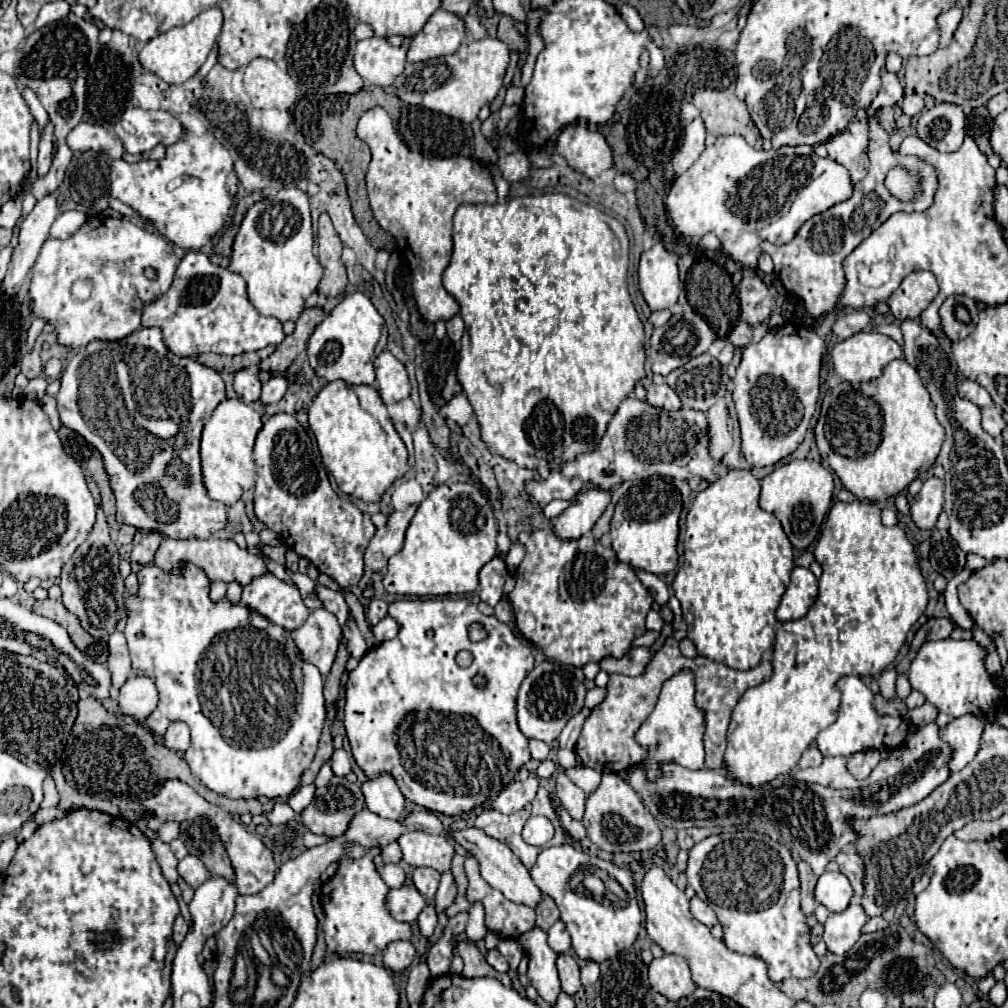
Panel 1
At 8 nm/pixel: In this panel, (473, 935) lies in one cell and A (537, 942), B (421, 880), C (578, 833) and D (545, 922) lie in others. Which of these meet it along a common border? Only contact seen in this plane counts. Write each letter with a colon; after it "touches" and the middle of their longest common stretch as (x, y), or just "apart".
A: apart
B: apart
C: apart
D: apart

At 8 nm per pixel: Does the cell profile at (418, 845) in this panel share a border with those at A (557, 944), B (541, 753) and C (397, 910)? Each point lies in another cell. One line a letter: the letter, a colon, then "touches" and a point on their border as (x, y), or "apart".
A: apart
B: apart
C: apart

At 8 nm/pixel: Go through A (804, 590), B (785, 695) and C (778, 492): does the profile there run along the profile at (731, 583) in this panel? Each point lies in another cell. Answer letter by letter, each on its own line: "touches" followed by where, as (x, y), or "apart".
A: touches (783, 594)
B: touches (774, 637)
C: touches (774, 515)

